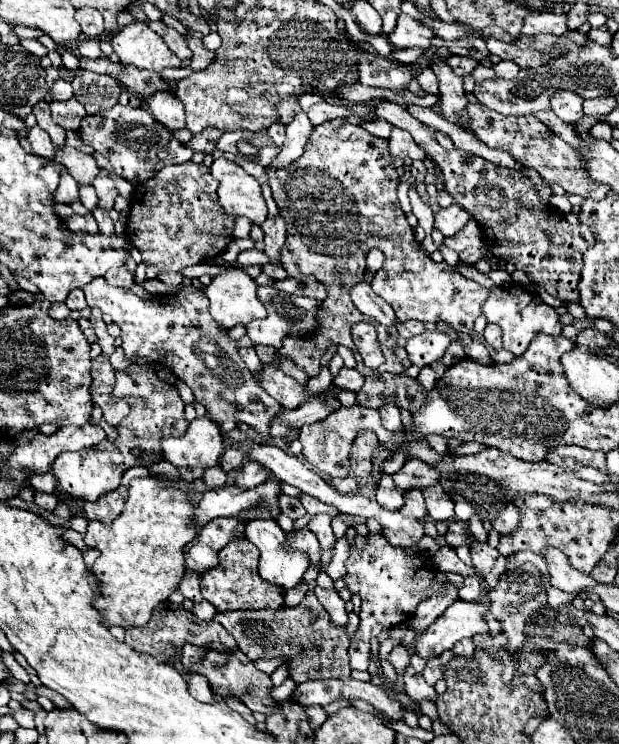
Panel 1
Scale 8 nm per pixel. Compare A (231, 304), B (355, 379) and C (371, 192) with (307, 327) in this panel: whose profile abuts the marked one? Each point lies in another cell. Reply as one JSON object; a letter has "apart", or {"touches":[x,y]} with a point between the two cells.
{"A":{"touches":[263,305]},"B":"apart","C":{"touches":[303,337]}}

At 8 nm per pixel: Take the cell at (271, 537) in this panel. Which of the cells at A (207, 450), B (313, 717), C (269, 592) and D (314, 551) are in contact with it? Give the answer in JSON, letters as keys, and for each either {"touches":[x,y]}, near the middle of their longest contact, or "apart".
{"A":"apart","B":"apart","C":{"touches":[258,563]},"D":{"touches":[296,549]}}

